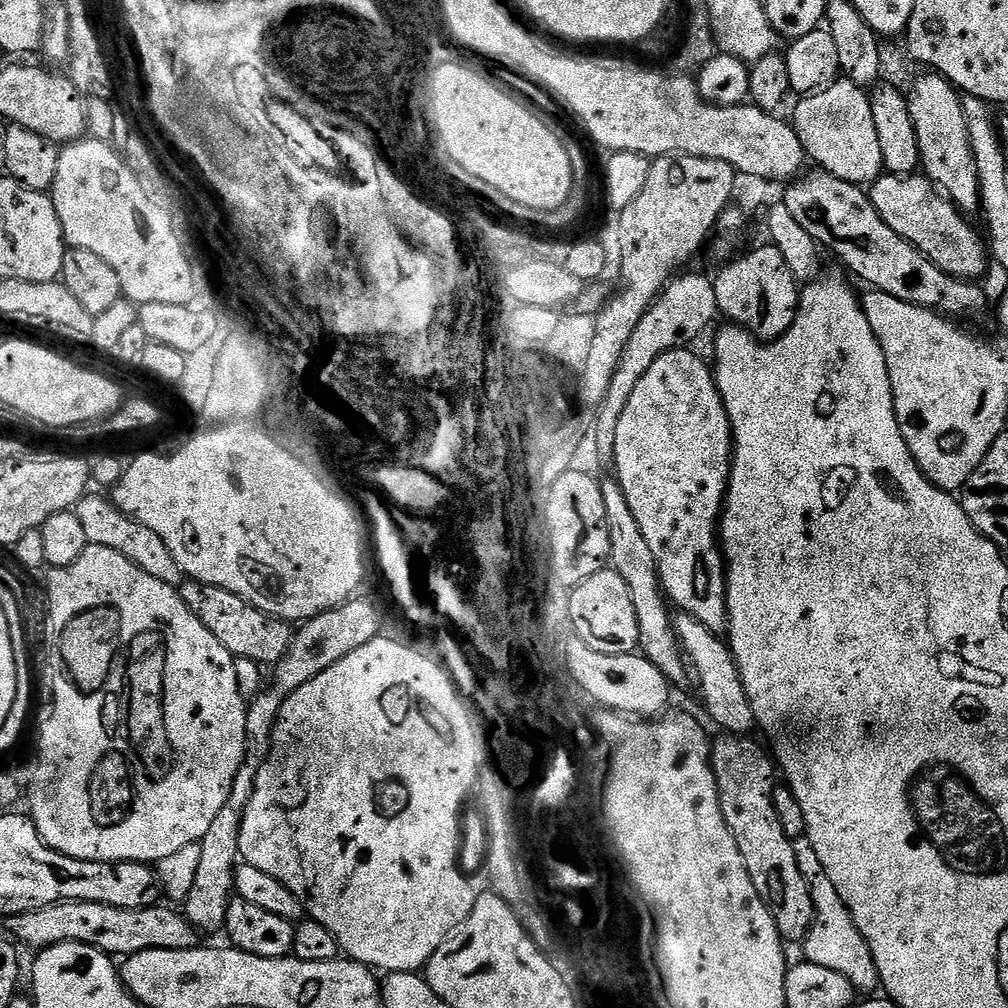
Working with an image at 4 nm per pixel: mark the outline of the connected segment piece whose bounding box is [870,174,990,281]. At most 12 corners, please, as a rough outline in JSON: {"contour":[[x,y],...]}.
{"contour":[[881,174],[874,210],[946,274],[975,281],[985,237],[927,176]]}

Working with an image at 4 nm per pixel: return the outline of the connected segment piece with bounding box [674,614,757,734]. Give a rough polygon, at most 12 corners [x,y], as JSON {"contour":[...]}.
{"contour":[[687,614],[678,643],[700,675],[704,704],[728,734],[756,715],[732,649]]}

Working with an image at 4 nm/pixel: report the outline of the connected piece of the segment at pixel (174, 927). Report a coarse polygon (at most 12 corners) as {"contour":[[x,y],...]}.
{"contour":[[59,900],[6,920],[13,941],[113,958],[197,947],[172,908]]}

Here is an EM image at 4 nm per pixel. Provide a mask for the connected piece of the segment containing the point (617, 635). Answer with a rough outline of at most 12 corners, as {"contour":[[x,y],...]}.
{"contour":[[615,568],[571,589],[576,635],[601,654],[639,649],[634,598]]}

